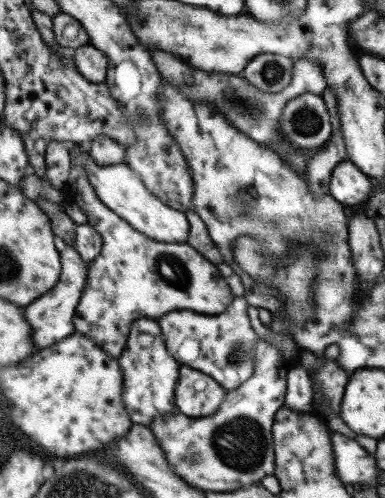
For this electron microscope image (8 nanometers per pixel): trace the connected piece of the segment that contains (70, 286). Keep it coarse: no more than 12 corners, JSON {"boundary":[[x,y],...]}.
{"boundary":[[59,245],[55,285],[22,309],[37,350],[74,332],[88,264]]}

